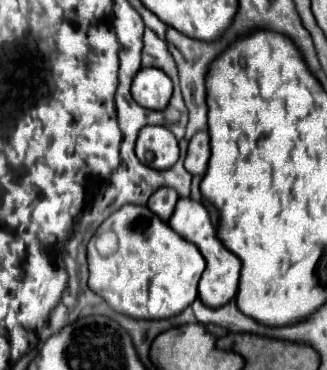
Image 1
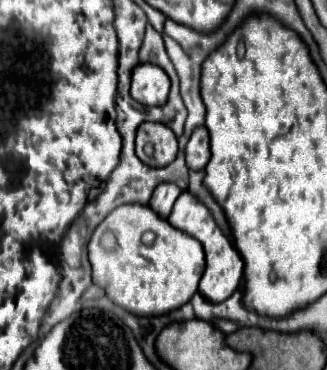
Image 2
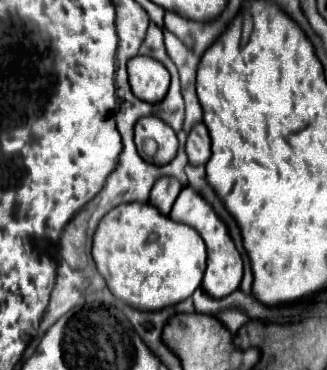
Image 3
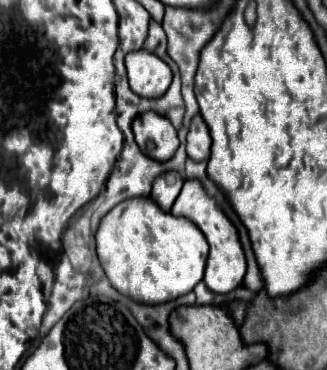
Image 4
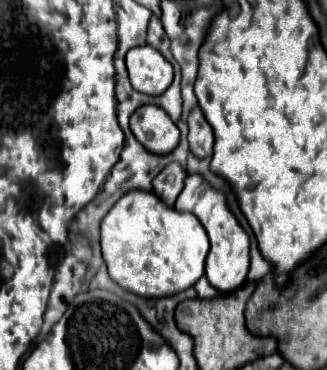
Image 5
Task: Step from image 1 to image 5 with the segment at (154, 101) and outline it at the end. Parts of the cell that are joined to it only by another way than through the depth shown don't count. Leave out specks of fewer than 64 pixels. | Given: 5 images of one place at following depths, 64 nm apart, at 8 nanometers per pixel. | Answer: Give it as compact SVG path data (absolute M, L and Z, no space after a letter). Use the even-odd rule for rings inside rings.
M136 46L126 54L126 68L130 82L138 92L160 96L174 78L172 64L152 46Z

